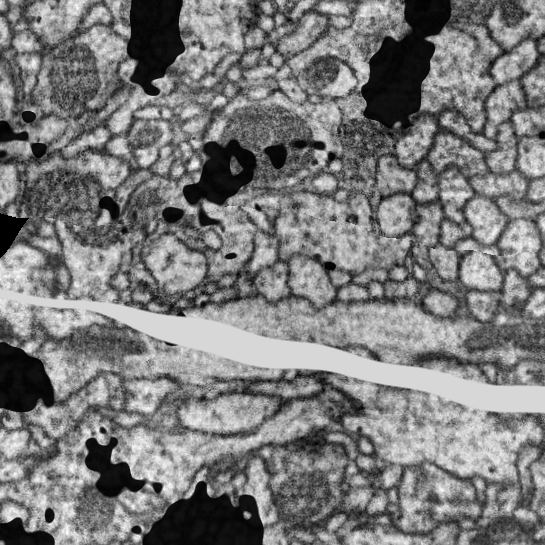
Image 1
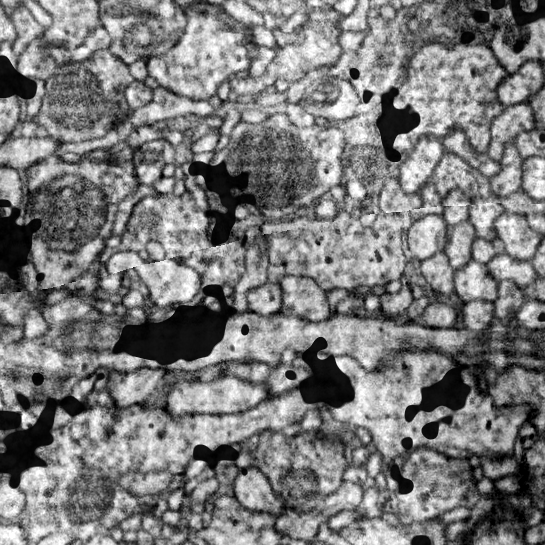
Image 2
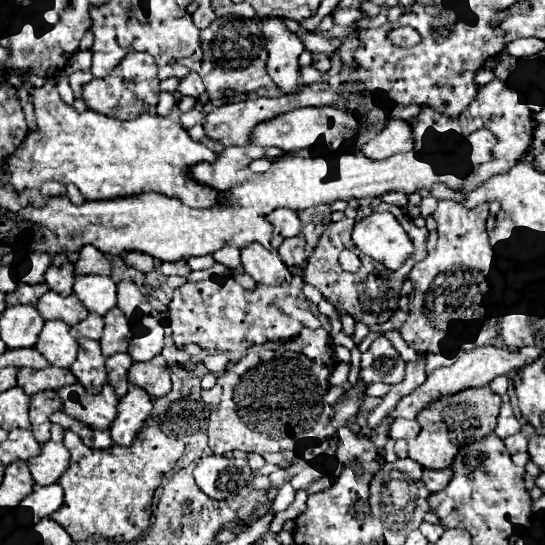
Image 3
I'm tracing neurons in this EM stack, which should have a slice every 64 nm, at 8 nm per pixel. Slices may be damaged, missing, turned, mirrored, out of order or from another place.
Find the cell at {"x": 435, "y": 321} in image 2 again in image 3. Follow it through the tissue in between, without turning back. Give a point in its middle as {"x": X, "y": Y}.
{"x": 141, "y": 260}

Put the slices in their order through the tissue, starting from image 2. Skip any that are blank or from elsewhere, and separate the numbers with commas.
2, 1, 3

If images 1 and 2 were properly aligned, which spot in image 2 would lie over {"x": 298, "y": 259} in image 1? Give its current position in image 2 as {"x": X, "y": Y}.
{"x": 289, "y": 278}

